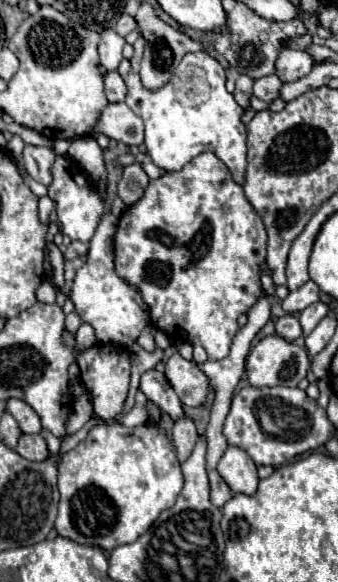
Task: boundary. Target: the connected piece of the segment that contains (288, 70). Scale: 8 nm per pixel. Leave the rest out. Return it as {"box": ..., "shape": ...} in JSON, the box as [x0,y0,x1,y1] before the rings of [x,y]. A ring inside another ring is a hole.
{"box":[275,50,315,80],"shape":[[[281,50],[275,62],[275,74],[281,80],[299,80],[303,76],[307,76],[307,72],[311,72],[315,66],[313,58],[309,52],[299,52],[299,50]]]}

